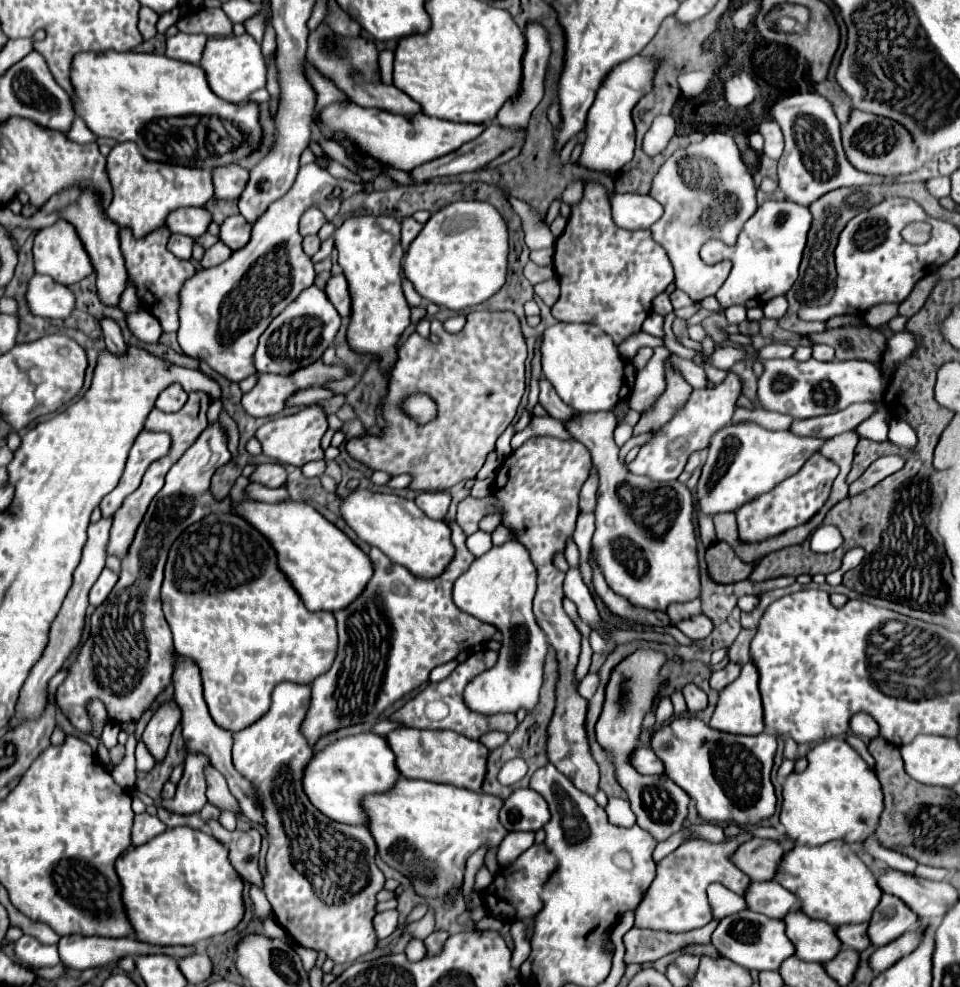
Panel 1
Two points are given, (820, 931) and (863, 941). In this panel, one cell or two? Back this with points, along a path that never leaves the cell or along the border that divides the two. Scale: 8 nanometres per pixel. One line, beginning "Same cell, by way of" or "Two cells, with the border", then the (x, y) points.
Two cells, with the border (837, 929), (837, 936), (839, 936), (839, 940), (843, 943), (844, 947)

